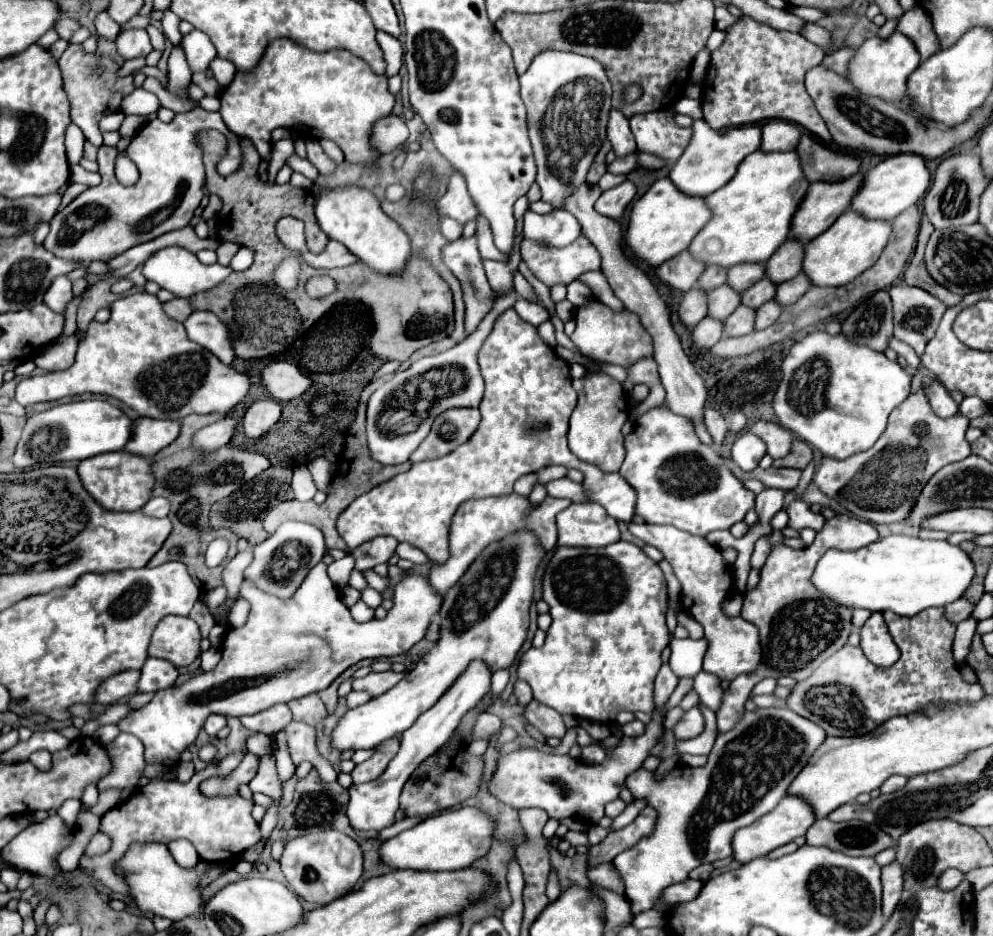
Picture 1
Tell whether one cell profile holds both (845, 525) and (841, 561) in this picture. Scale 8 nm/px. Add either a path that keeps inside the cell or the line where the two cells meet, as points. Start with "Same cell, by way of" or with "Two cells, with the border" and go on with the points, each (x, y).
Two cells, with the border (815, 570), (820, 558), (828, 550), (854, 551), (871, 544)

